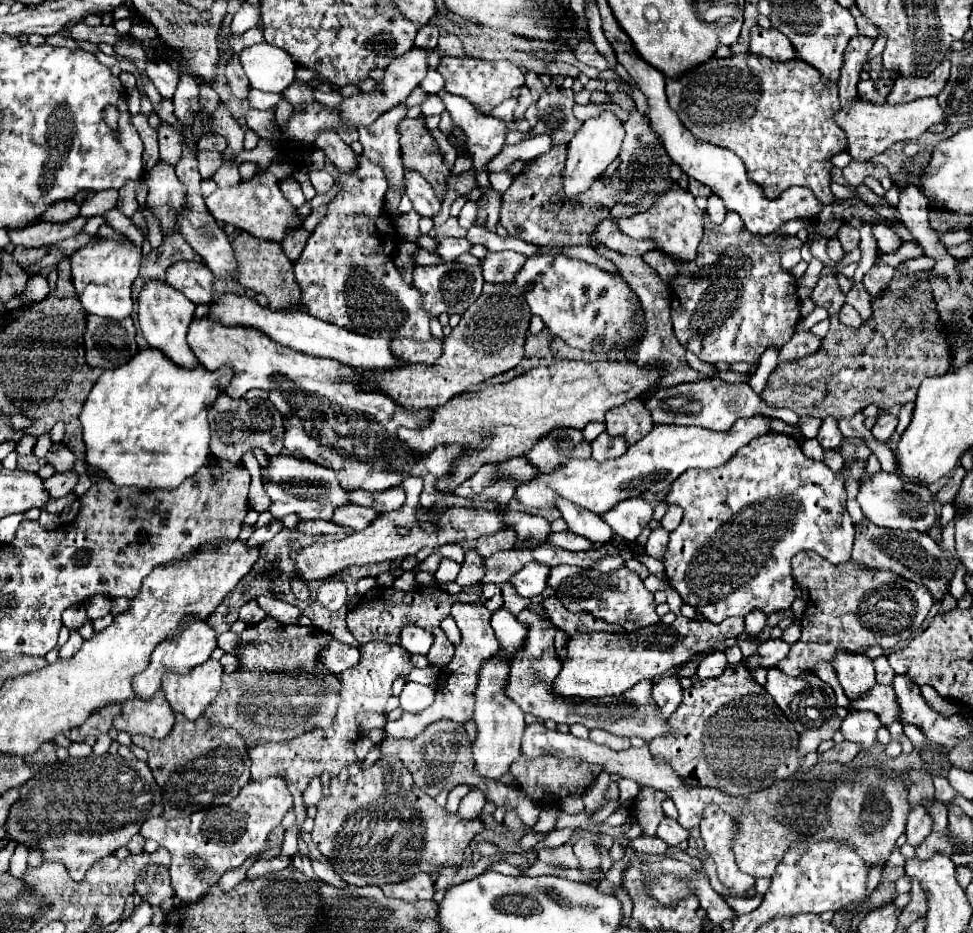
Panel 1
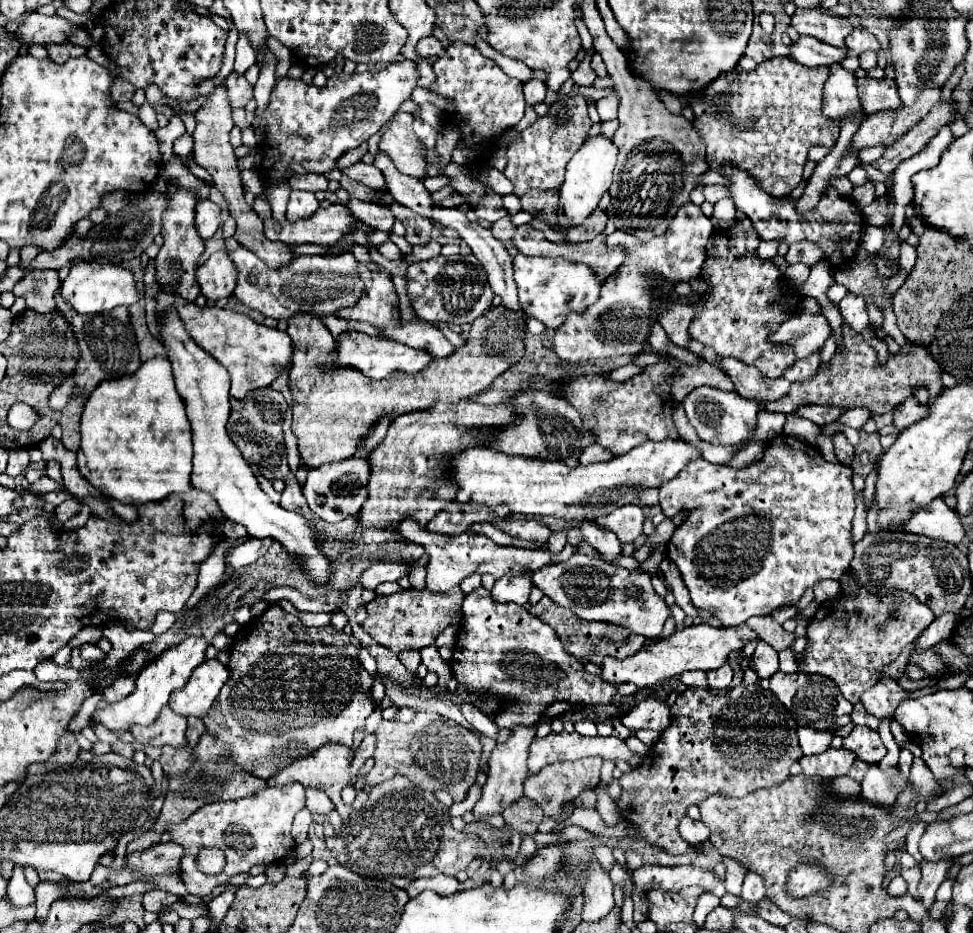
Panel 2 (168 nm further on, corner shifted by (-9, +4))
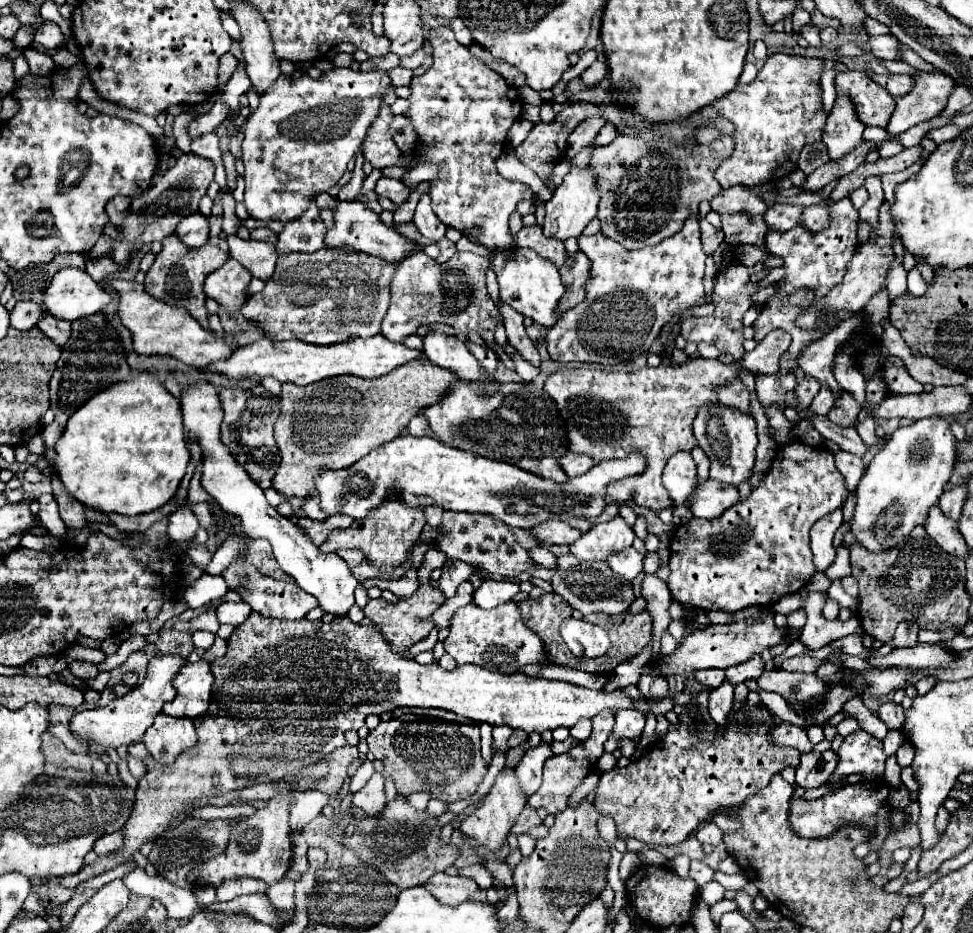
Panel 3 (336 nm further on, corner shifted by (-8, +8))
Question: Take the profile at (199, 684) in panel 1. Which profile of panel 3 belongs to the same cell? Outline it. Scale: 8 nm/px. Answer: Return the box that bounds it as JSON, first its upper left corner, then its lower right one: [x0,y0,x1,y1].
[164,660,212,718]

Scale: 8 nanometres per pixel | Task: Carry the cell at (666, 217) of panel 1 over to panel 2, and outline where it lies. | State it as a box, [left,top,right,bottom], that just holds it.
[553,202,713,362]

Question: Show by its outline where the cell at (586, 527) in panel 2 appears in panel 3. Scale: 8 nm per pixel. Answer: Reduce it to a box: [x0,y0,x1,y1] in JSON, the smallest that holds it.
[608,548,644,582]

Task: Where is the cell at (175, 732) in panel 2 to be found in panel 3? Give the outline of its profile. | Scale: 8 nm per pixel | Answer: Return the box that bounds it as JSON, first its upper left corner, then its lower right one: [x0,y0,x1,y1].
[144,714,196,764]

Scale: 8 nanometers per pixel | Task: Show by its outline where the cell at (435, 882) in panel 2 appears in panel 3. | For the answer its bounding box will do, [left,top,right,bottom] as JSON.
[424,874,478,906]

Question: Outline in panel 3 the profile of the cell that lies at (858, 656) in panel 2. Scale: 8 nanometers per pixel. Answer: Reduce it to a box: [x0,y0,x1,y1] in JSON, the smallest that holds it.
[894,622,918,648]

